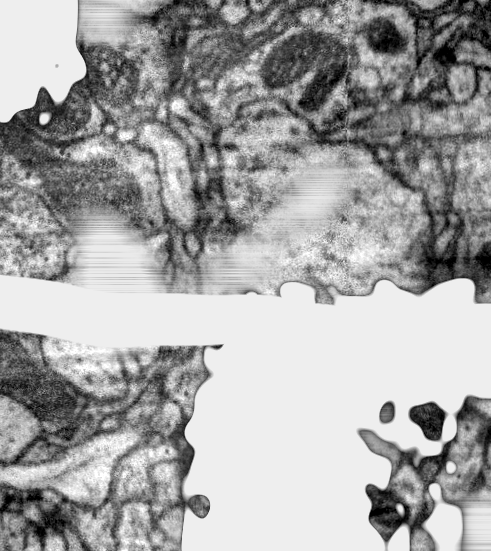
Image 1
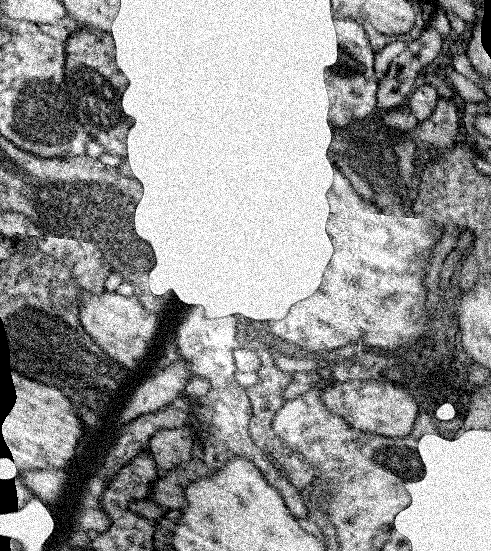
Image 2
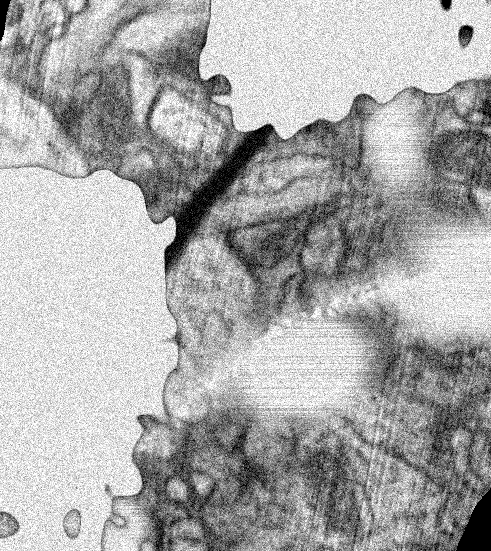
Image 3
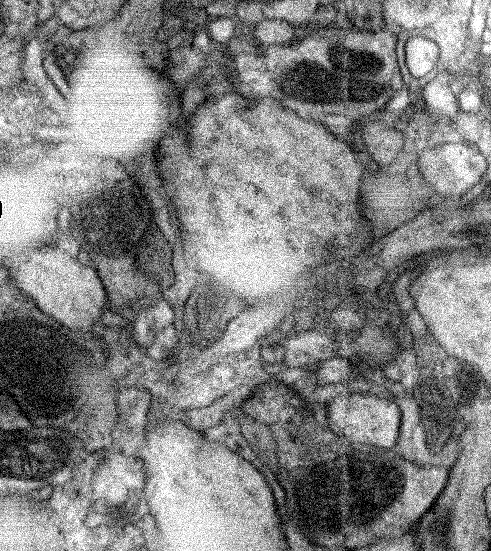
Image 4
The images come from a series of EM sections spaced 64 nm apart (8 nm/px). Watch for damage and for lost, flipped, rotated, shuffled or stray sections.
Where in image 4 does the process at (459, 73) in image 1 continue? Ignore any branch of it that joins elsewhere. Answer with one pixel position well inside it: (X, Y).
(469, 101)

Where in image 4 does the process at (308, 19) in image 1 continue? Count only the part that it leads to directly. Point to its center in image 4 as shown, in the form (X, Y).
(272, 33)

